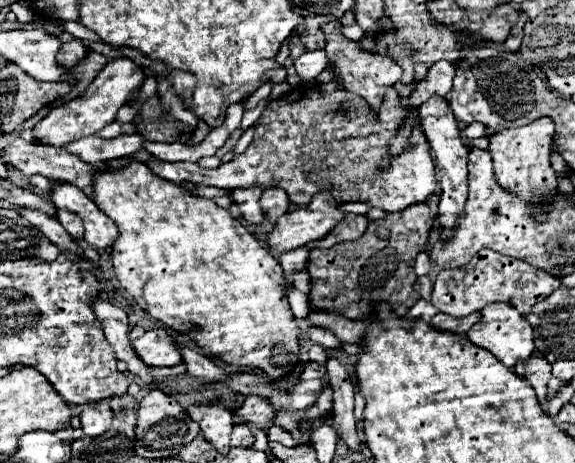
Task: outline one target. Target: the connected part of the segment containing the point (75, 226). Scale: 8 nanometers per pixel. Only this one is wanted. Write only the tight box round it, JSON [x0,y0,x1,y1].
[58,211,84,241]

